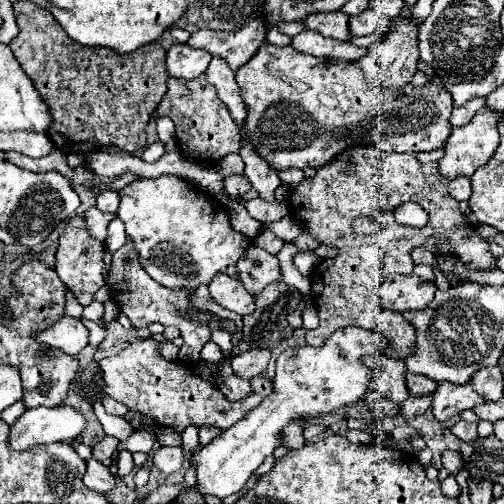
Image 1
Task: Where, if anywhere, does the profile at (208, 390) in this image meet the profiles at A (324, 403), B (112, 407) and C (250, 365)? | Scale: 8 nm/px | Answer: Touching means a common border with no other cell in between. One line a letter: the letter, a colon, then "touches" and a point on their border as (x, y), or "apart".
A: touches (252, 408)
B: touches (118, 401)
C: touches (255, 375)

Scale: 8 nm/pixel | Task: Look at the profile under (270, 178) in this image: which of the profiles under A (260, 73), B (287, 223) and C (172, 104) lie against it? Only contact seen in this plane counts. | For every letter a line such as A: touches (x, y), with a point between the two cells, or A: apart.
A: touches (259, 155)
B: apart
C: touches (240, 145)

